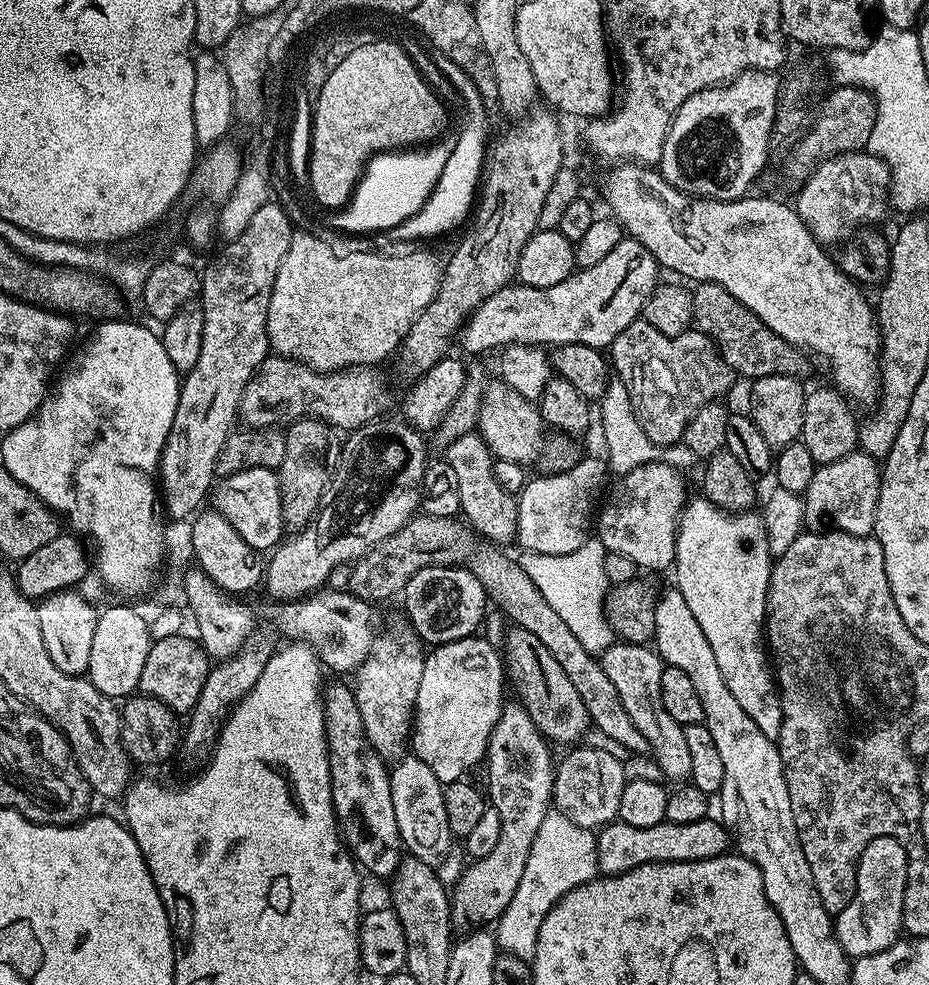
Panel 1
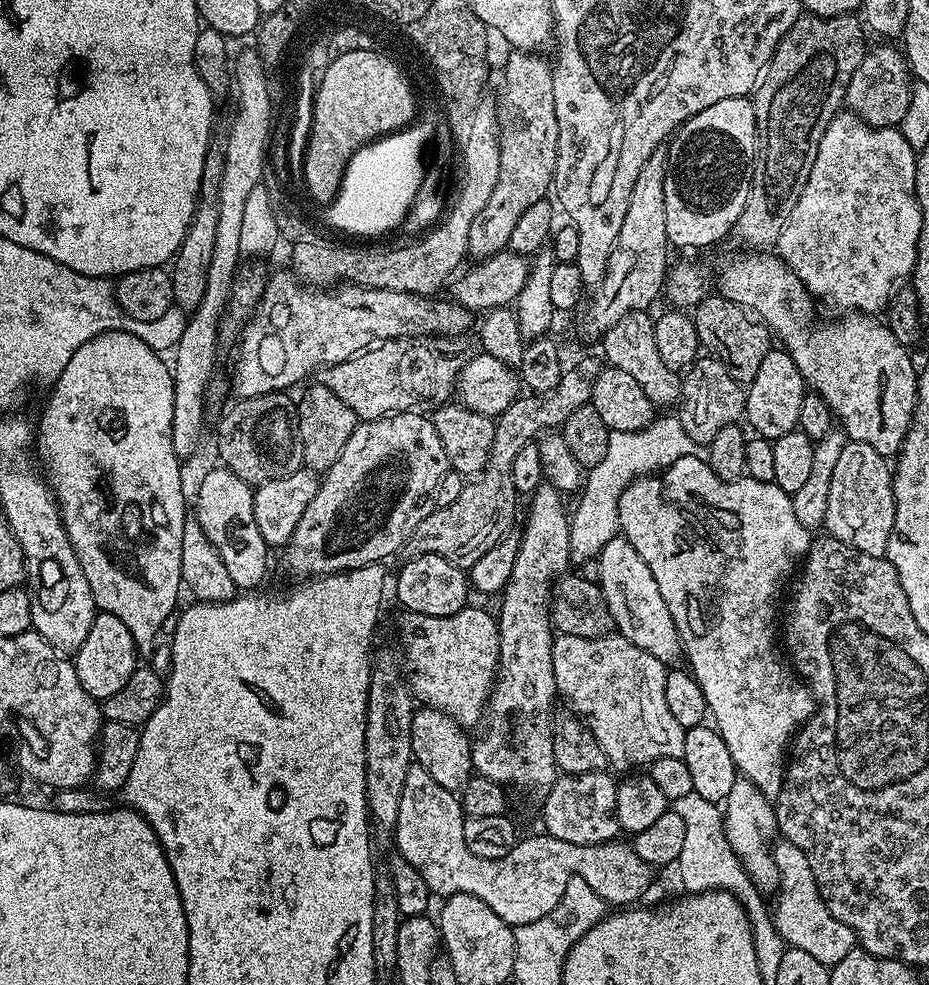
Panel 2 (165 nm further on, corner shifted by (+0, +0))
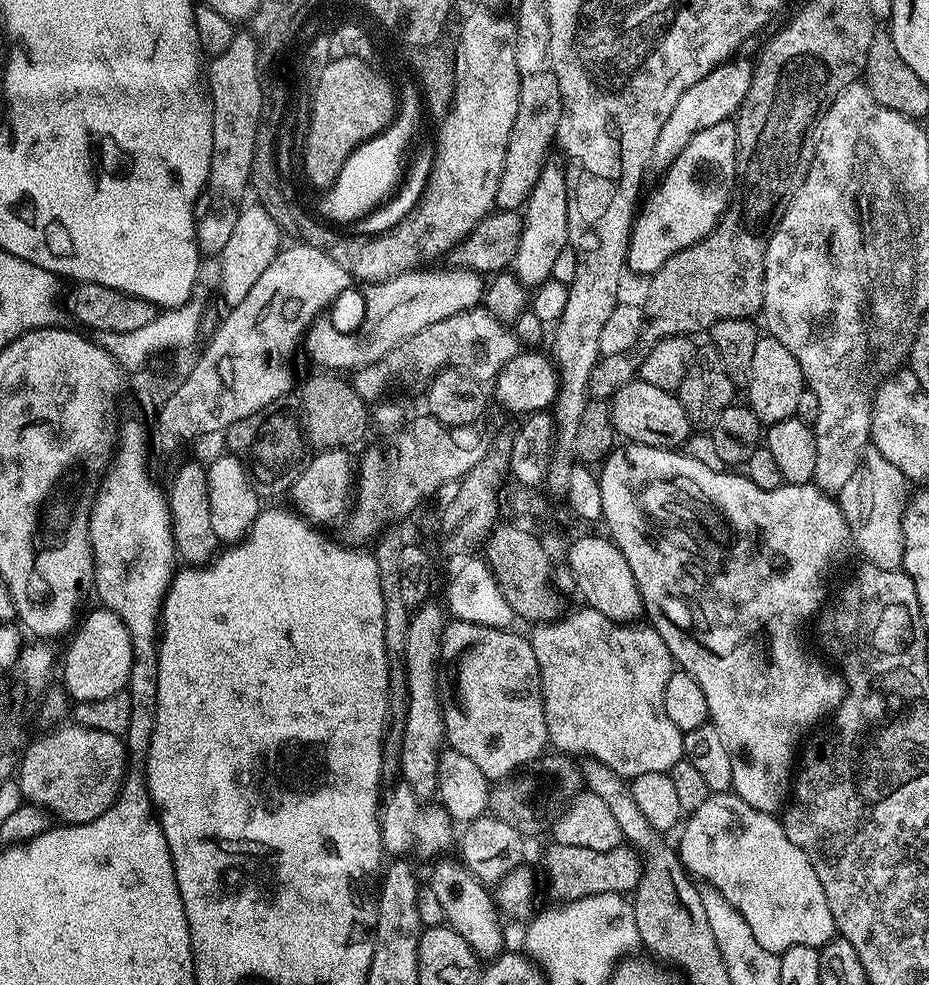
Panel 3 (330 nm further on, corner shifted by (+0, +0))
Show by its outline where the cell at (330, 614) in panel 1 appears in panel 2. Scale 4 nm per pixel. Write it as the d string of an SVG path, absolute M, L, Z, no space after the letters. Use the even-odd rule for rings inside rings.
M465 606L458 614L431 616L407 610L400 616L400 652L402 671L407 679L412 695L425 708L443 712L454 718L465 730L475 729L483 721L484 707L488 705L488 695L496 680L496 667L500 664L500 625L497 617L484 608Z

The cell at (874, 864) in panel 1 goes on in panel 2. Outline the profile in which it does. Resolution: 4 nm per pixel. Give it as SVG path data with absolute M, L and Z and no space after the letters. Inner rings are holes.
M781 839L772 848L772 857L780 871L780 882L774 896L776 906L774 902L771 916L785 945L806 950L806 954L811 954L813 958L818 958L818 962L829 966L842 962L842 958L846 958L850 950L858 947L856 932L846 926L846 922L838 922L838 918L834 918L830 910L826 910L814 882L814 874L806 862L806 854L802 854L802 850L798 850L798 846L794 846L789 840Z

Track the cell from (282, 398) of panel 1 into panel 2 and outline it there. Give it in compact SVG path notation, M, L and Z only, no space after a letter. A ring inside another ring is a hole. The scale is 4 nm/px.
M463 335L400 336L397 340L381 340L379 344L364 349L357 356L351 356L346 362L329 364L323 369L322 382L330 390L334 390L334 394L338 394L338 398L342 398L342 402L346 402L346 406L350 406L350 410L354 410L354 414L361 421L377 420L399 412L431 414L453 399L460 371L474 355L468 339L467 335Z

